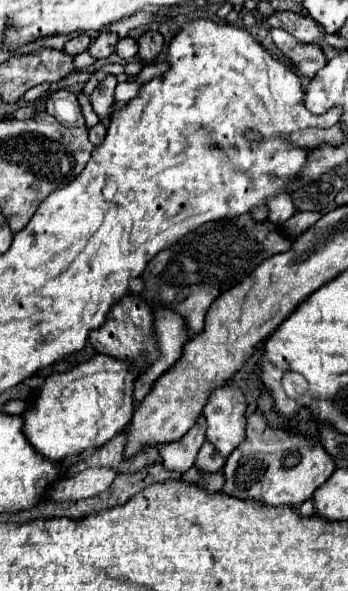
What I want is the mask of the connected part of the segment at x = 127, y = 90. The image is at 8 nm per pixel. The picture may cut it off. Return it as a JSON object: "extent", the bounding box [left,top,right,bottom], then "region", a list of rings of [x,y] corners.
{"extent":[115,81,141,103],"region":[[[125,81],[125,83],[119,83],[119,85],[117,85],[115,97],[117,97],[119,103],[127,103],[131,97],[135,99],[135,97],[139,95],[139,89],[141,89],[139,83],[129,83],[129,81]]]}

